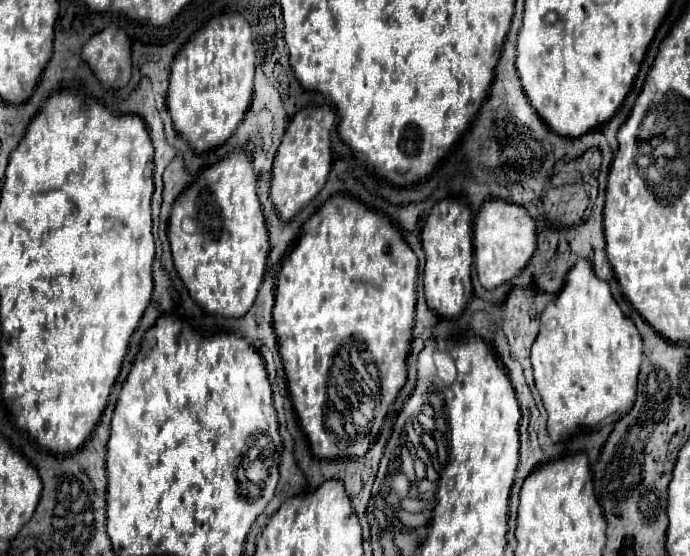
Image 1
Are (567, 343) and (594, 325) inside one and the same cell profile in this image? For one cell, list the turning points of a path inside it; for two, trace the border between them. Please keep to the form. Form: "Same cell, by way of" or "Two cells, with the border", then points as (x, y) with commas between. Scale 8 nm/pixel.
Same cell, by way of (579, 337)

